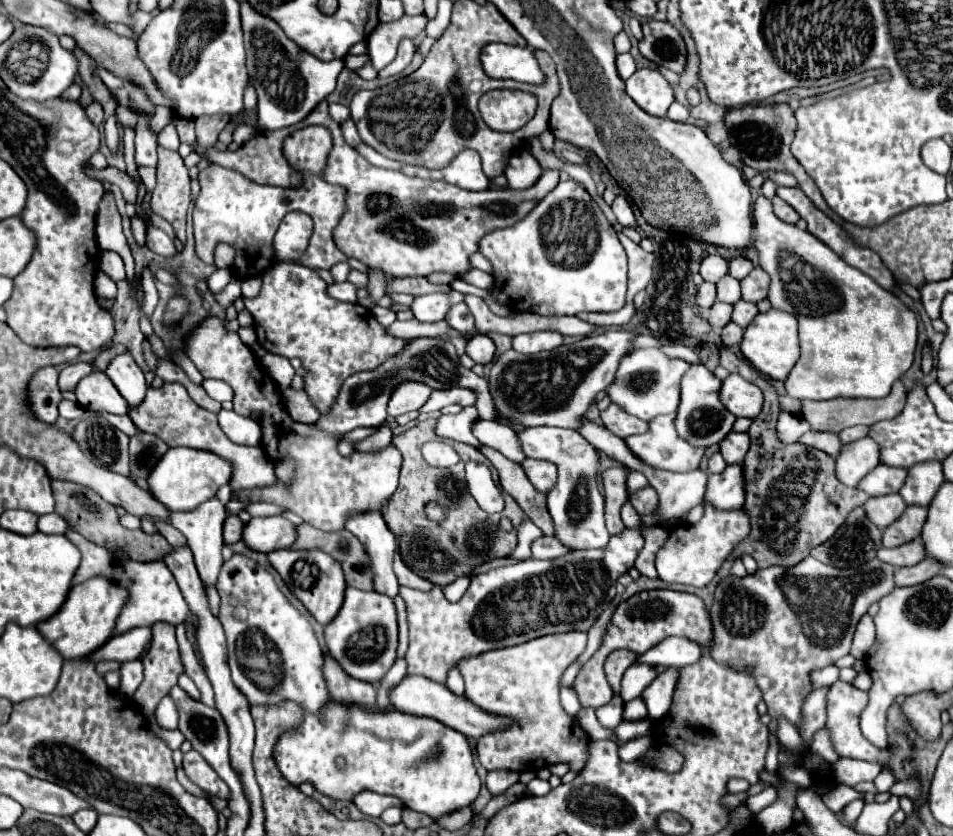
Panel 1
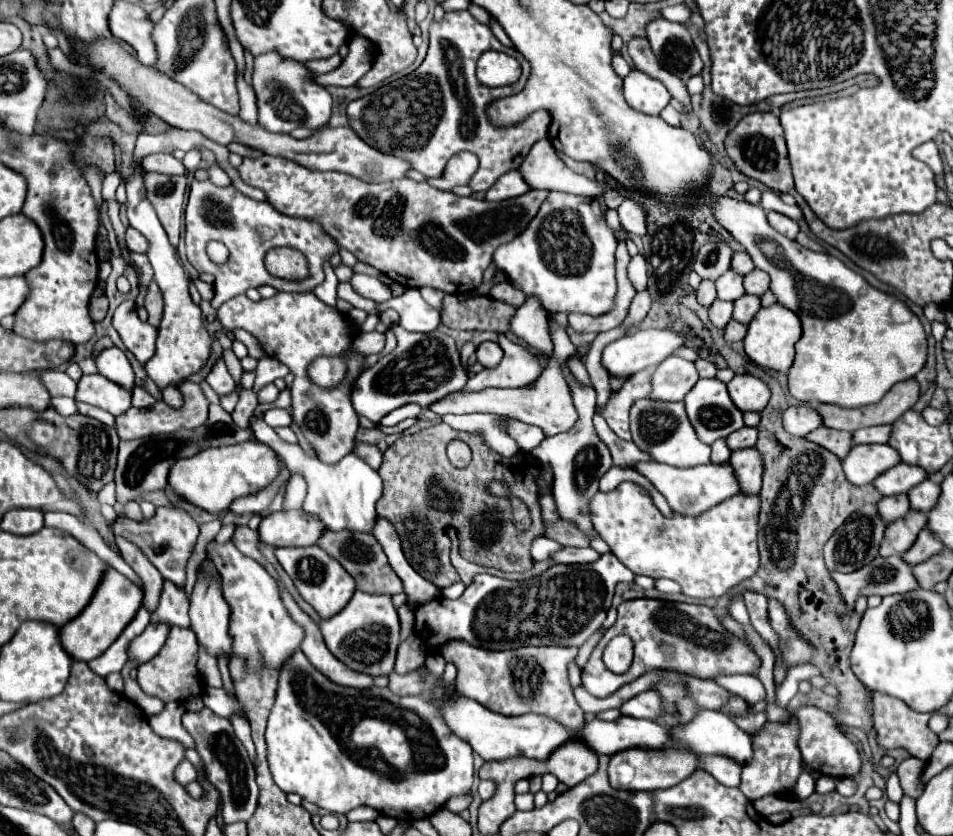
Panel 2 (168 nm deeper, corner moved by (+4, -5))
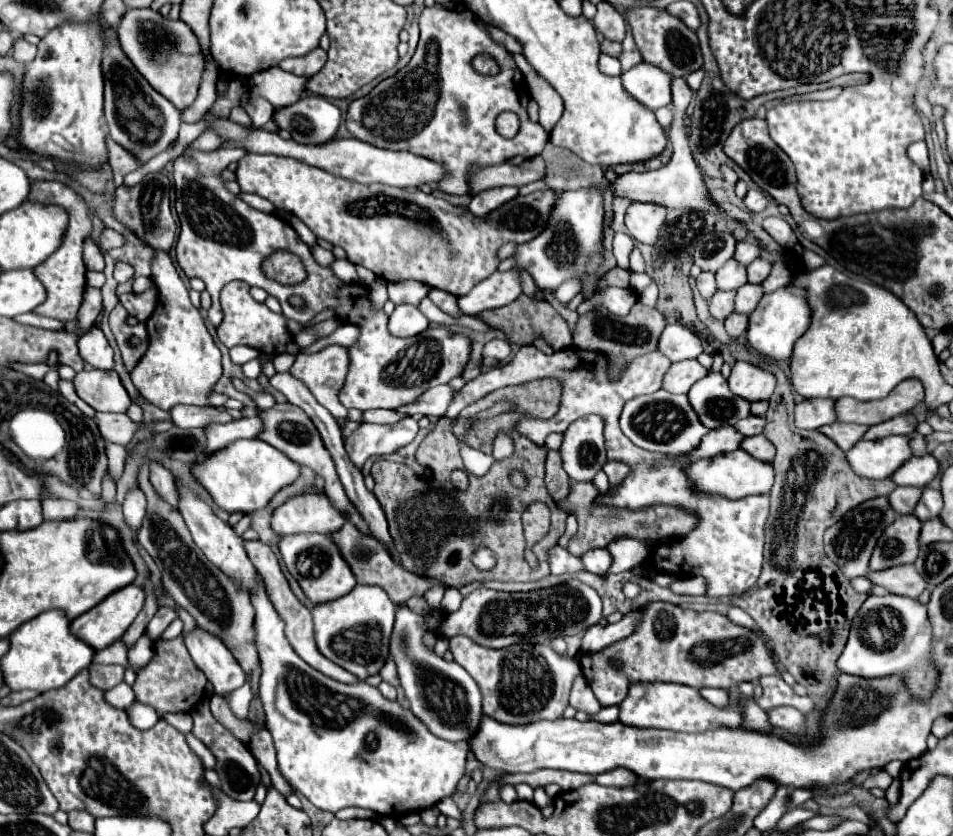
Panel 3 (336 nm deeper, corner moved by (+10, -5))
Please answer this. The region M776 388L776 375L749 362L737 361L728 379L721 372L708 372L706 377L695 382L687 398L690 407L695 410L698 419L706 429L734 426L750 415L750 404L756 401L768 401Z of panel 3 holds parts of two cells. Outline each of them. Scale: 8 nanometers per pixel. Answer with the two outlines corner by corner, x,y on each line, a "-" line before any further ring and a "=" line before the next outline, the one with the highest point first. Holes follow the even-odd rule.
737,361
728,377
728,387
734,396
745,401
768,401
776,388
776,375
749,362
=
708,372
691,386
687,398
706,429
734,426
750,415
750,403
734,396
721,372

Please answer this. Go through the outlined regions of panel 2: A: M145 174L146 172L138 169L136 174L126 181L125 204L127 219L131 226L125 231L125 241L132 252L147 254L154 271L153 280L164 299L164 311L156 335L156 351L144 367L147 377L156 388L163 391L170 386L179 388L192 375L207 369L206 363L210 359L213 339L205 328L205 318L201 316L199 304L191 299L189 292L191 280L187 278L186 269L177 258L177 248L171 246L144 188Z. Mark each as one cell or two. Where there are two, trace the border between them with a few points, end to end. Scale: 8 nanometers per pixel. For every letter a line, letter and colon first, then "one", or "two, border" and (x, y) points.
A: two, border (130, 227), (132, 226), (146, 240), (146, 252)

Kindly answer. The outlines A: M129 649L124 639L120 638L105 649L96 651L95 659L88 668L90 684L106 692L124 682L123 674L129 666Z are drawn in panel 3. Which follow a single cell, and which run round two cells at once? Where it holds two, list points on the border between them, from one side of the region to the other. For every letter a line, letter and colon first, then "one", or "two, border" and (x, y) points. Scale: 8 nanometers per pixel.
A: two, border (92, 664), (120, 663), (125, 668)

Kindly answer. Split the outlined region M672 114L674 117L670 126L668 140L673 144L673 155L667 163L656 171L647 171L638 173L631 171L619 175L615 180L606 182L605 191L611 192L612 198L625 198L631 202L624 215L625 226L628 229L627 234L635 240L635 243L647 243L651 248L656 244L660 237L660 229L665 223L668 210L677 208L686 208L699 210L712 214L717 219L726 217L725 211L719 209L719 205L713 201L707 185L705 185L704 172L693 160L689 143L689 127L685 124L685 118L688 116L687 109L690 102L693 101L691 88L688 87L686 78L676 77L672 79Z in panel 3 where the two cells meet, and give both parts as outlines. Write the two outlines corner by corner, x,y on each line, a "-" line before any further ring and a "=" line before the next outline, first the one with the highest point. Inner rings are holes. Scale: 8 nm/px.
676,77
672,79
672,114
674,117
670,126
668,140
673,144
673,155
667,163
657,169
656,171
647,171
646,173
638,173
631,171
619,175
615,180
606,182
605,191
611,192
612,198
625,198
629,202
635,203
654,203
654,205
665,206
667,210
674,210
677,208
686,208
692,210
699,210
699,212
706,212
712,214
717,219
726,217
725,211
719,209
719,205
713,201
707,185
705,185
704,172
693,160
689,143
689,127
685,124
685,118
688,116
687,109
690,102
693,101
691,88
688,87
686,78
=
635,203
626,210
624,215
627,234
635,240
635,243
647,243
651,248
660,237
660,229
665,223
668,210
665,206
654,205
654,203

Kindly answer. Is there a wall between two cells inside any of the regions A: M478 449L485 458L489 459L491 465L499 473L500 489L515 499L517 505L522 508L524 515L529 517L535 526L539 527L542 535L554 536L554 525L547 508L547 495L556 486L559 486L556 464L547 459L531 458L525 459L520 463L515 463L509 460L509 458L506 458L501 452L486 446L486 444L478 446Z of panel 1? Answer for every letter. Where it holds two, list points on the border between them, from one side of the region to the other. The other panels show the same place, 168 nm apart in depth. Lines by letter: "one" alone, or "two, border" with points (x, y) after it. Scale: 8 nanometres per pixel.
A: two, border (520, 463), (519, 467), (531, 485), (546, 495)

